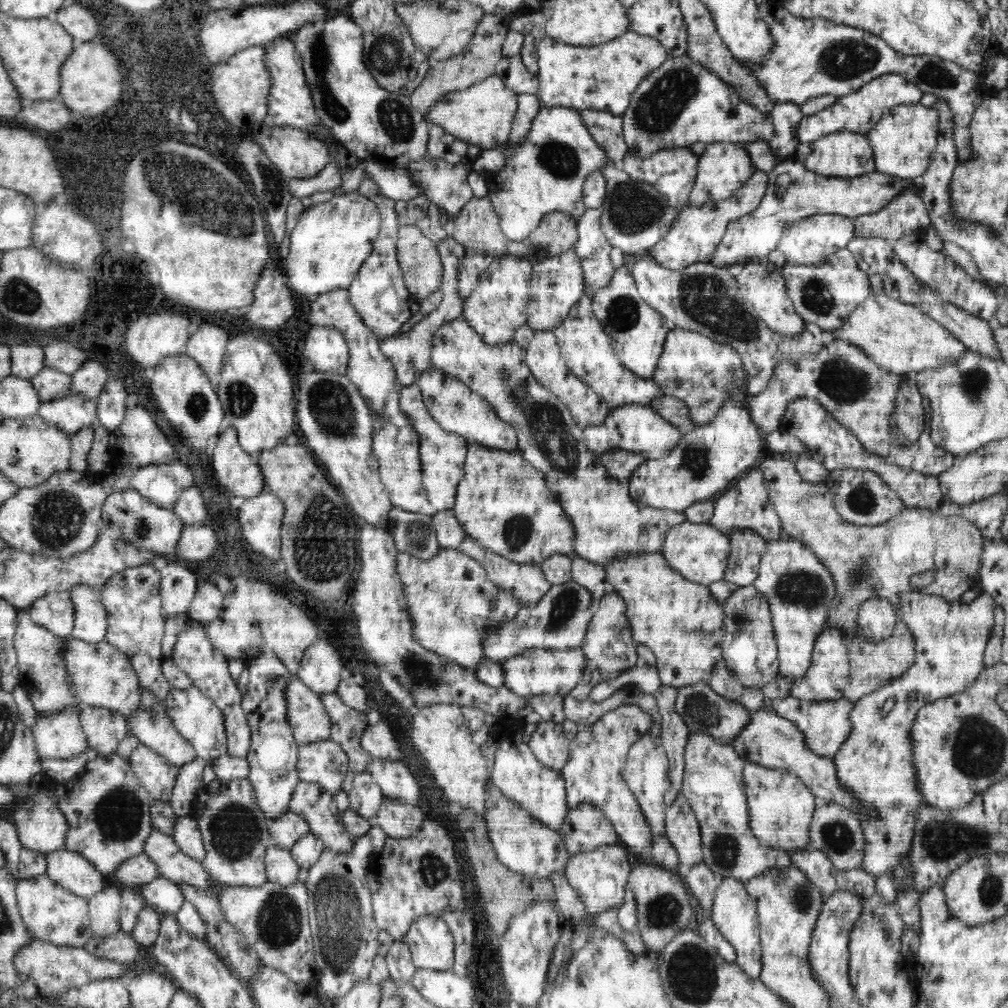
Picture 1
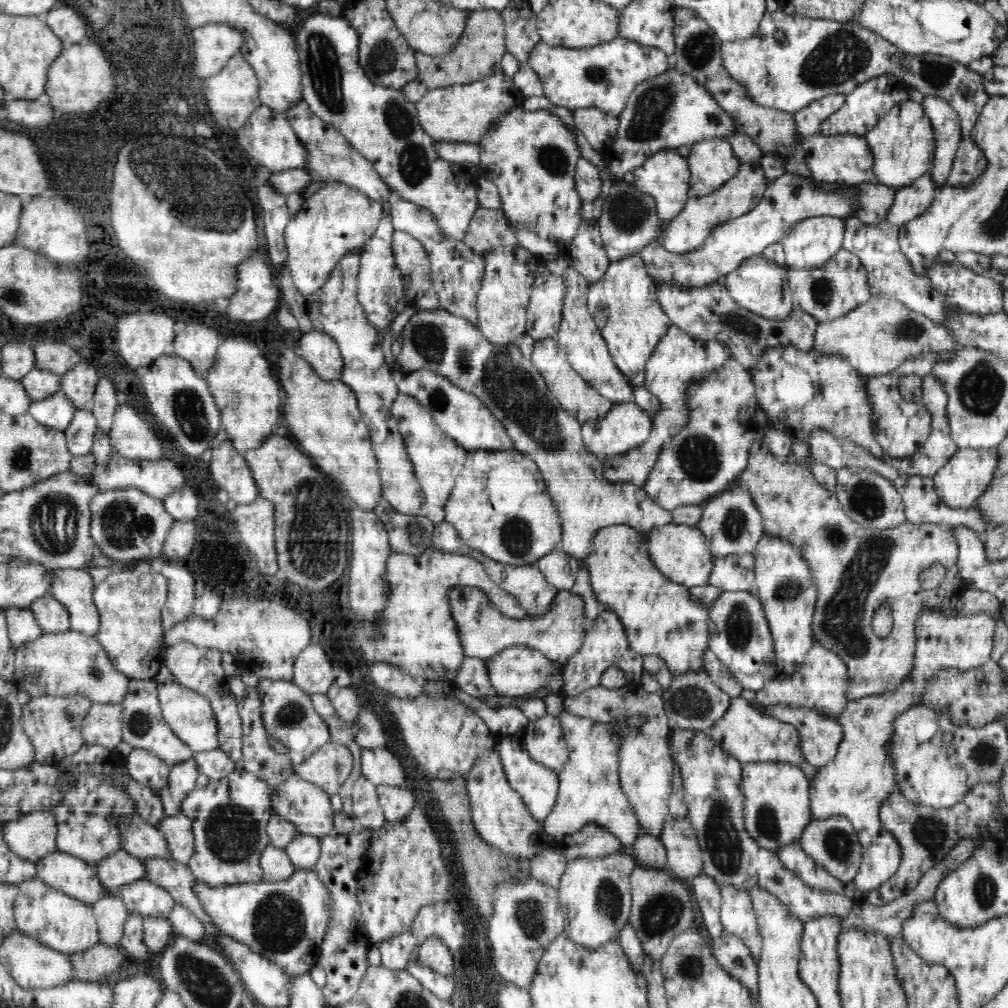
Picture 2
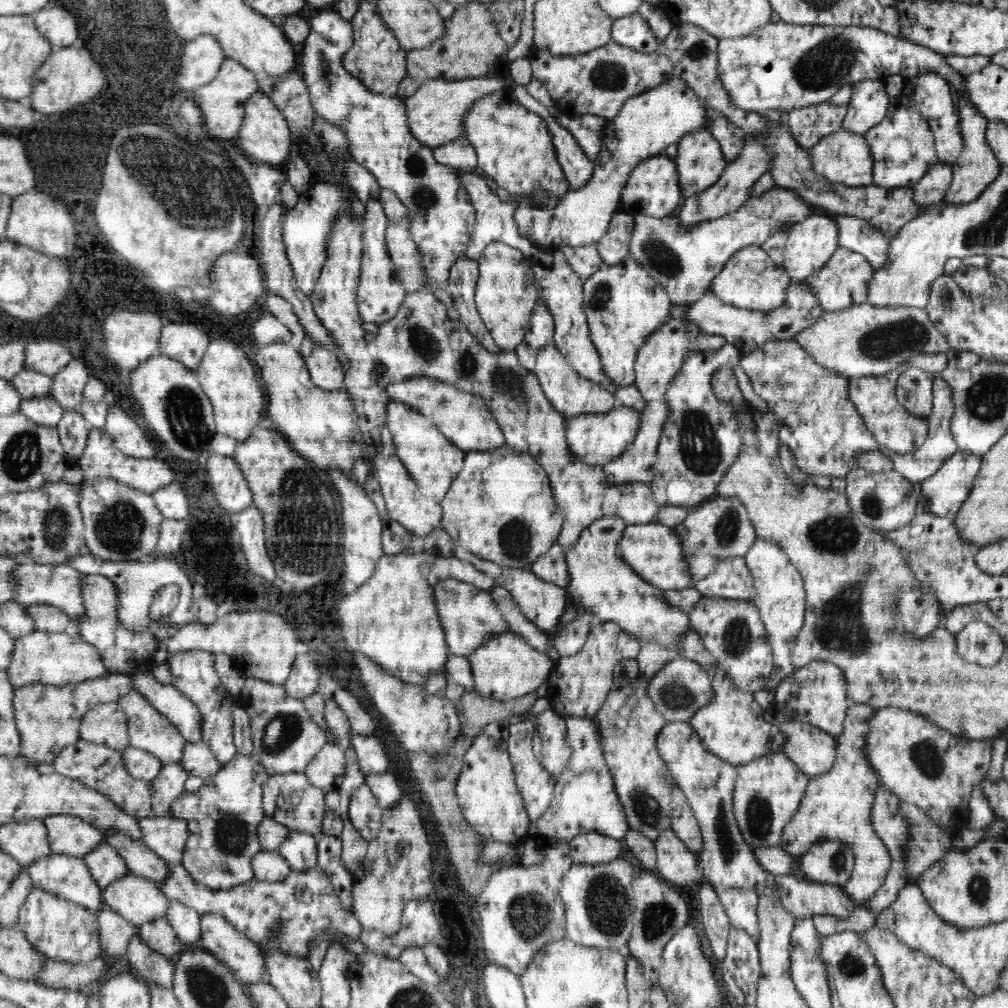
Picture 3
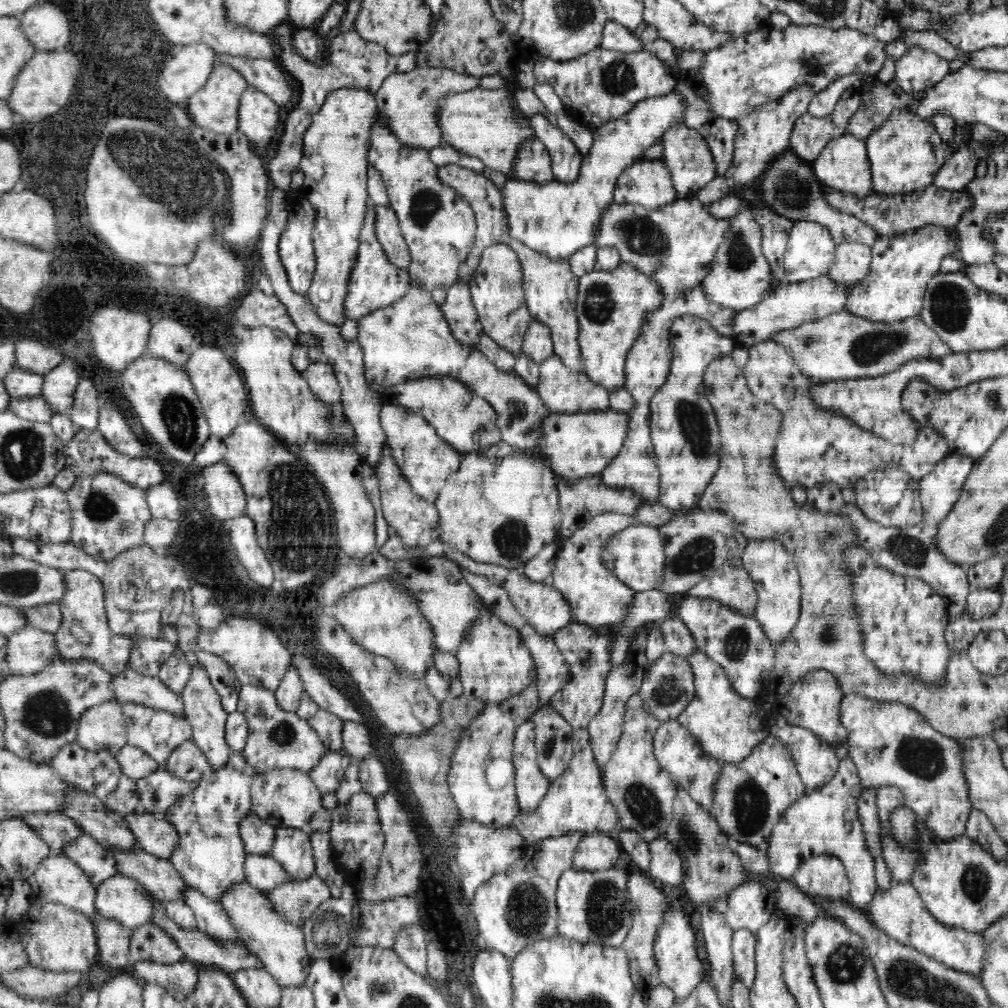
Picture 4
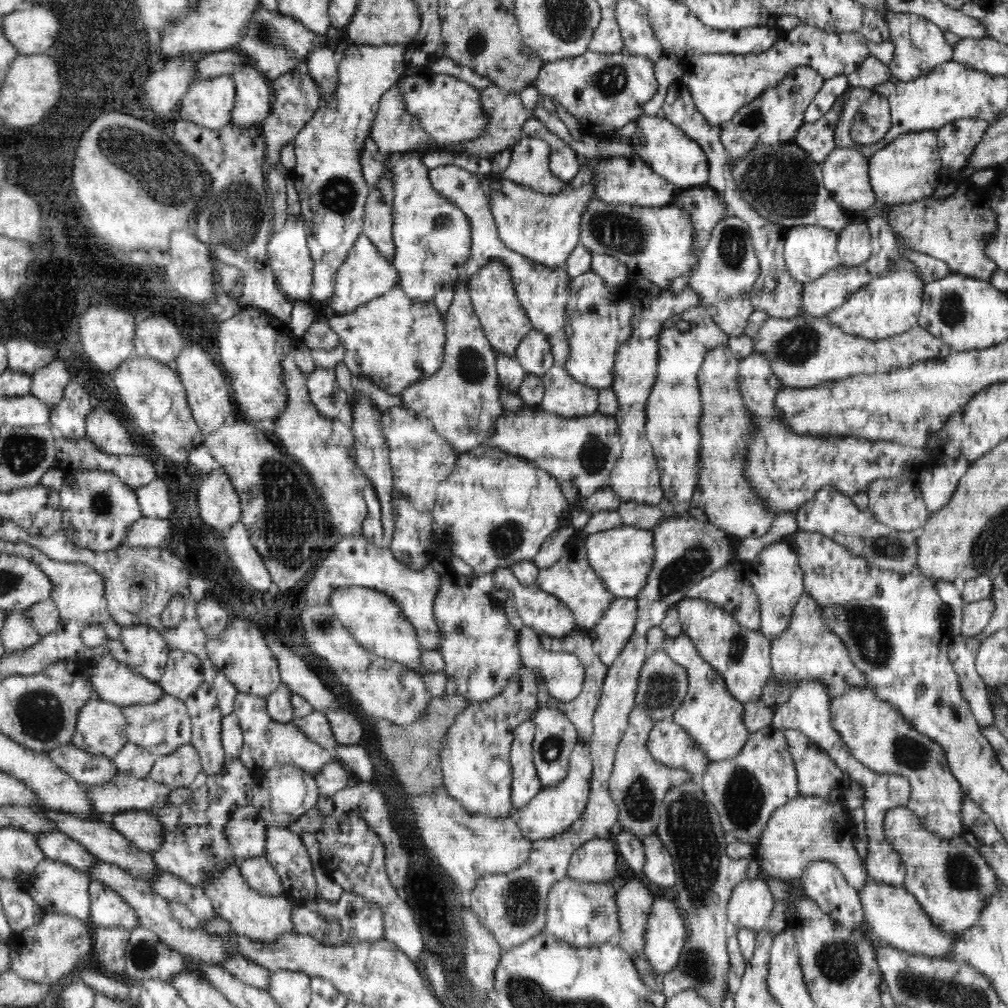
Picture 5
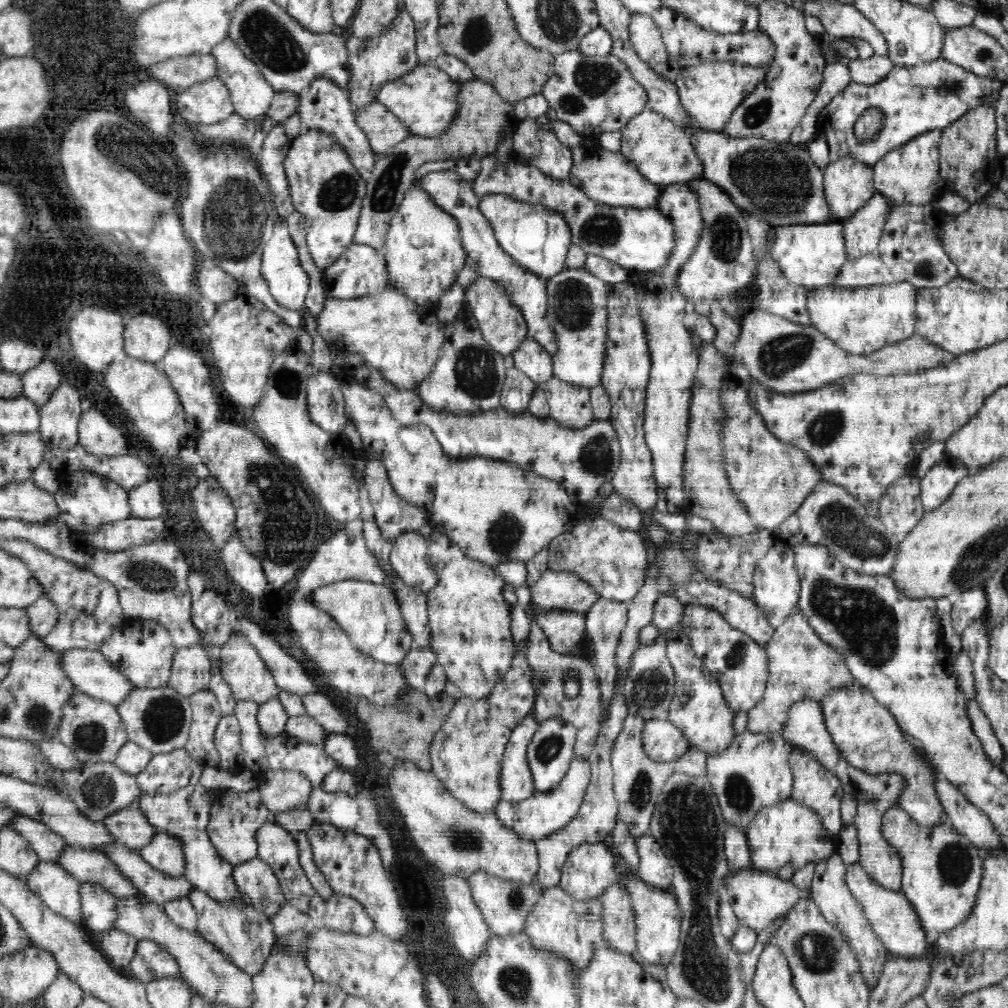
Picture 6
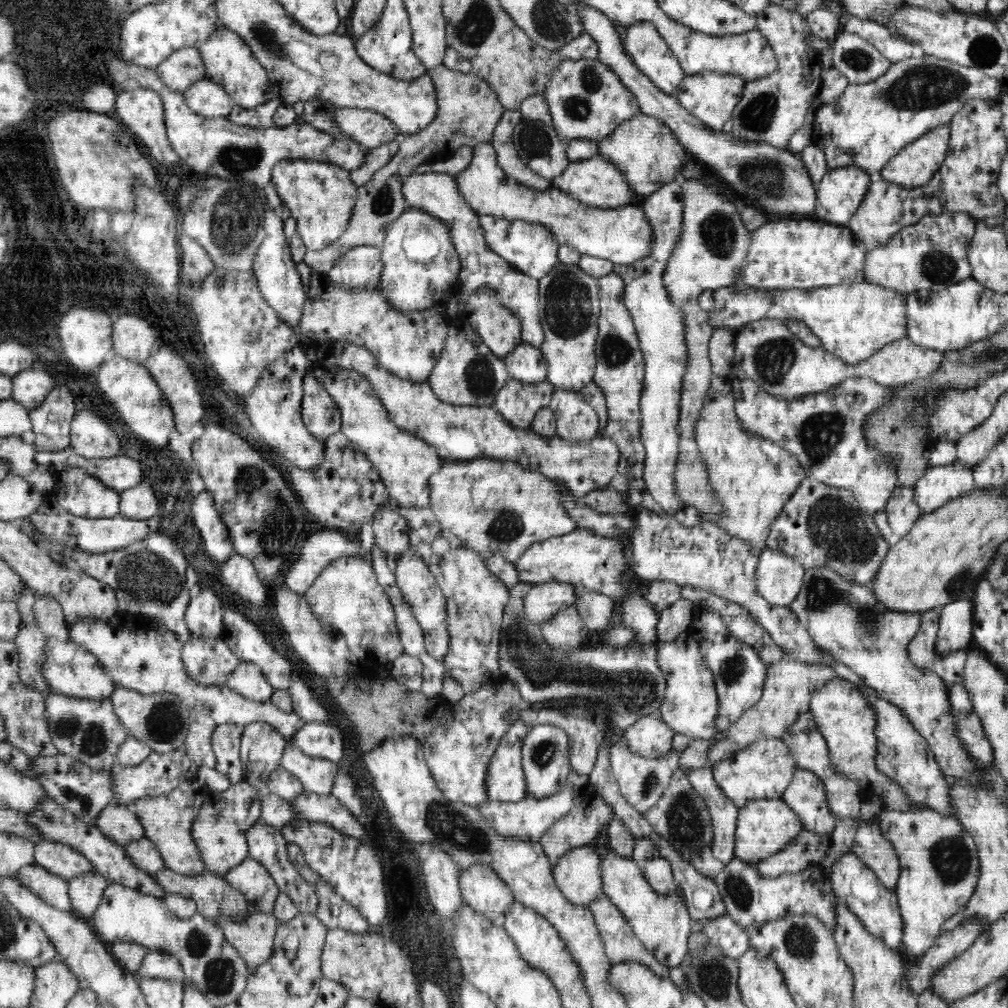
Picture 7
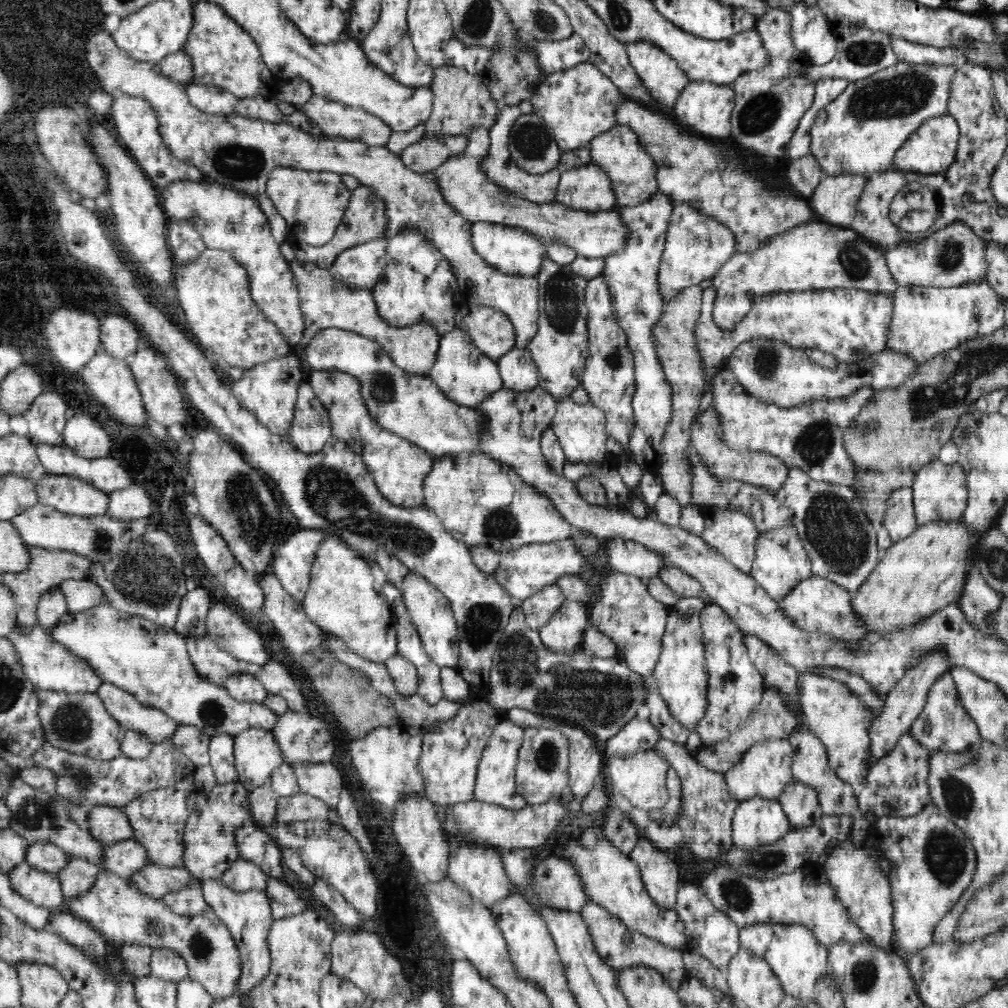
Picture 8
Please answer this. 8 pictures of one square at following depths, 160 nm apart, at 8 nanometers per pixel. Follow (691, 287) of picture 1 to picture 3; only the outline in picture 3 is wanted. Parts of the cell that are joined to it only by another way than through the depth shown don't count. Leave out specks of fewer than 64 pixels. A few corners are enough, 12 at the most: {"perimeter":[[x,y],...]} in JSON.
{"perimeter":[[793,282],[771,311],[739,309],[712,292],[681,304],[687,326],[745,355],[794,339],[823,313]]}

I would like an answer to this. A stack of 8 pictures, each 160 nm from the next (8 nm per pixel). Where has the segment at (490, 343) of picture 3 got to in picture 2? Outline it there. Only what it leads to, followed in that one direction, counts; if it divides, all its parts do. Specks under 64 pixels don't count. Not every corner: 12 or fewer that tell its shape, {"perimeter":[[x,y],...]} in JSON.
{"perimeter":[[389,196],[395,230],[425,246],[442,308],[476,324],[485,258],[430,210]]}

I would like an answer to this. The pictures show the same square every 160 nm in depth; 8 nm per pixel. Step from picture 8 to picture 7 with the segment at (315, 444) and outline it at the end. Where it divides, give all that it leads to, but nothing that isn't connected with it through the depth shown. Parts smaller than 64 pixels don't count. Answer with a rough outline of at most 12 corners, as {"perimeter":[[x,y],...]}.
{"perimeter":[[313,373],[304,378],[304,424],[328,440],[341,430],[338,405]]}

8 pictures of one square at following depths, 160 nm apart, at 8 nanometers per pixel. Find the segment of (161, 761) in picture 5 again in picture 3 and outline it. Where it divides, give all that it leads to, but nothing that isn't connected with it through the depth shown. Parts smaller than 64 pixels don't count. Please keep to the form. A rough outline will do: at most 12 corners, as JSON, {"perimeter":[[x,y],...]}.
{"perimeter":[[205,743],[187,744],[180,763],[189,776],[214,778],[224,765]]}

